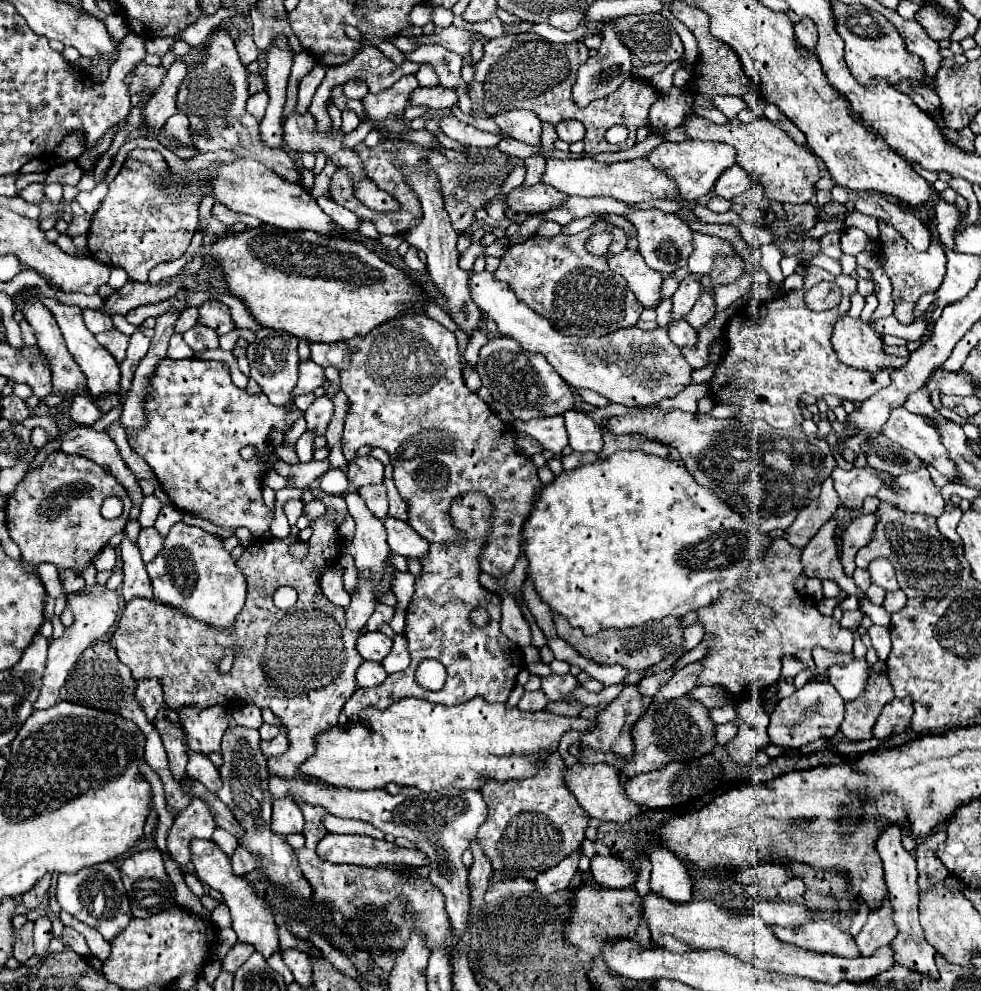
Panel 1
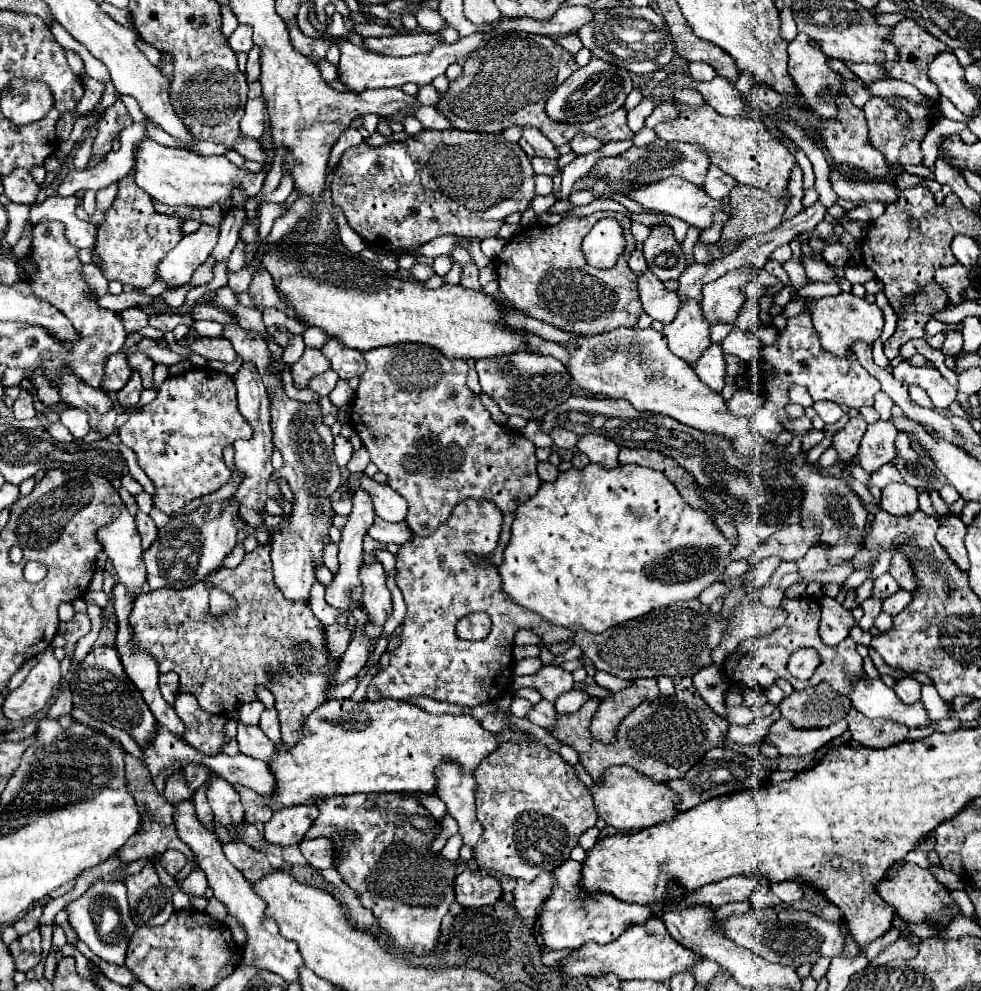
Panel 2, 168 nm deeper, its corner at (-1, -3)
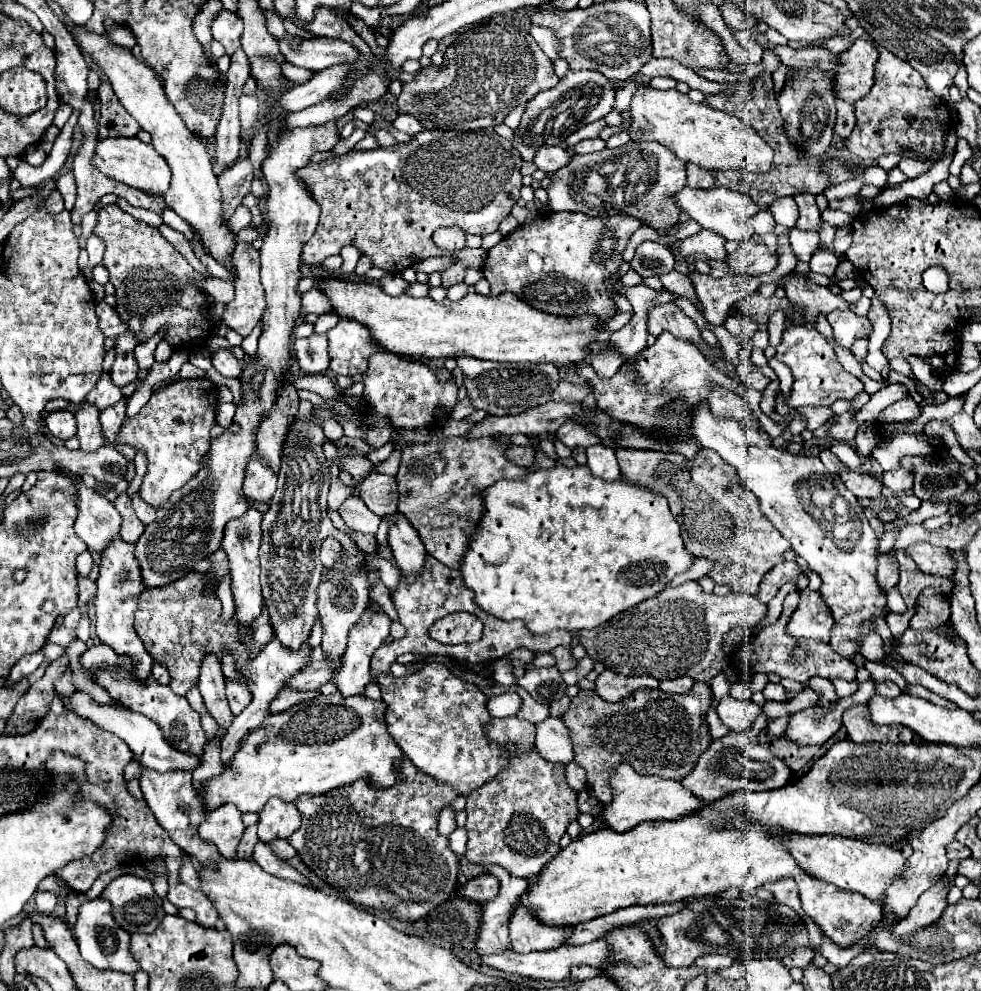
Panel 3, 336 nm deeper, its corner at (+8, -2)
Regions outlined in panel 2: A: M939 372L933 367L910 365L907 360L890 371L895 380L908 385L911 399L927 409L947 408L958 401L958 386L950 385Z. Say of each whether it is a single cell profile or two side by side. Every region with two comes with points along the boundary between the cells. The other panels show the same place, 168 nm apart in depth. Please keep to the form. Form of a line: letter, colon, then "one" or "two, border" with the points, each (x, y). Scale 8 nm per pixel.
A: two, border (908, 386), (911, 384), (920, 386), (935, 406)

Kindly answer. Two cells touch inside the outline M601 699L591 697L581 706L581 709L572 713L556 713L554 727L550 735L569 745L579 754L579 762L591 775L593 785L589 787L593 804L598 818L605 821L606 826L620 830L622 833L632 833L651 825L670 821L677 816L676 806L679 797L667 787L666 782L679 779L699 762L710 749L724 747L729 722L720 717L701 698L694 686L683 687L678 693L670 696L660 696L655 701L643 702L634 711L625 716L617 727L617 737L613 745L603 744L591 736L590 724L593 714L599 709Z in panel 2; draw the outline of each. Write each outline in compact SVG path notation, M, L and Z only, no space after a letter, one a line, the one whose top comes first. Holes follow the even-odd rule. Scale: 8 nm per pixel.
M694 686L683 687L678 693L660 696L655 701L643 702L625 716L617 727L613 745L603 744L591 736L590 724L599 709L601 699L591 697L572 713L556 713L550 735L569 745L579 754L579 762L593 781L601 780L603 772L613 766L628 765L655 782L679 779L699 762L710 749L724 747L729 722L720 717L701 698Z
M628 765L606 769L601 780L593 781L592 784L589 791L598 818L603 819L606 826L620 830L622 833L641 831L677 816L676 806L679 804L679 797L667 787L666 782L655 782Z

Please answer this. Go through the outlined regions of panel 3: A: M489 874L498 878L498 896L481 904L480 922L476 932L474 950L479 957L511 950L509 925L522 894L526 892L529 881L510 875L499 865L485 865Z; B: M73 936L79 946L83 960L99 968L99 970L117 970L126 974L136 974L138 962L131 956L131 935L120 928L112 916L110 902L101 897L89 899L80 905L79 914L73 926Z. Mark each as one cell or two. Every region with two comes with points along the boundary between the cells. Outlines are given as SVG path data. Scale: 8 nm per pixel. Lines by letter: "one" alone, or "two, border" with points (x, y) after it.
A: one
B: one

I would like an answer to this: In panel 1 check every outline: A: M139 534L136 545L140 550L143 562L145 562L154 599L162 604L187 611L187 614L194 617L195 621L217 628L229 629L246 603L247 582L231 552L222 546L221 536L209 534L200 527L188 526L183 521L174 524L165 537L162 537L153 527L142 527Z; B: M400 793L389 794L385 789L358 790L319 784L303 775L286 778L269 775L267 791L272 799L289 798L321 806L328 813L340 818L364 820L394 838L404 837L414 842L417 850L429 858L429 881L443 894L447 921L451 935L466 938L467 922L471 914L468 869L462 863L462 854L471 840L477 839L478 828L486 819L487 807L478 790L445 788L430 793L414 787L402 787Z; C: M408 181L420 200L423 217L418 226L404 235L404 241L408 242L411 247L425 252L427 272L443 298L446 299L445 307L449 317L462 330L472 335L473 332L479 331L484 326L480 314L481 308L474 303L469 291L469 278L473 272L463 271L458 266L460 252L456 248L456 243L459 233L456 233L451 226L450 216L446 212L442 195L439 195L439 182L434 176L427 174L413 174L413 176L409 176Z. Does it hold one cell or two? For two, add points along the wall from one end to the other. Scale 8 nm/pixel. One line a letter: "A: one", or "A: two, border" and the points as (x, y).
A: two, border (163, 537), (162, 547), (153, 558), (145, 563)
B: one
C: one

